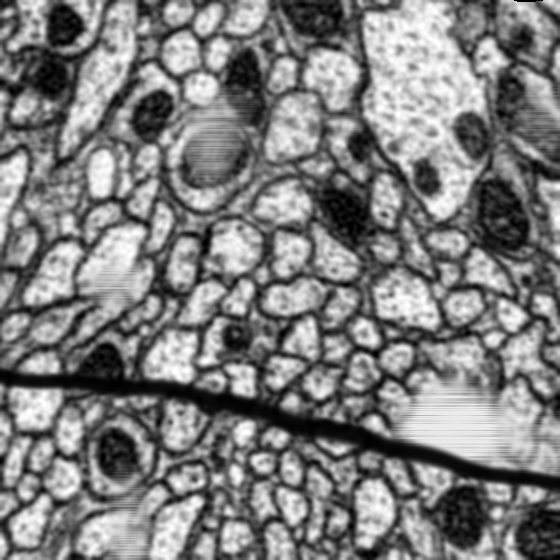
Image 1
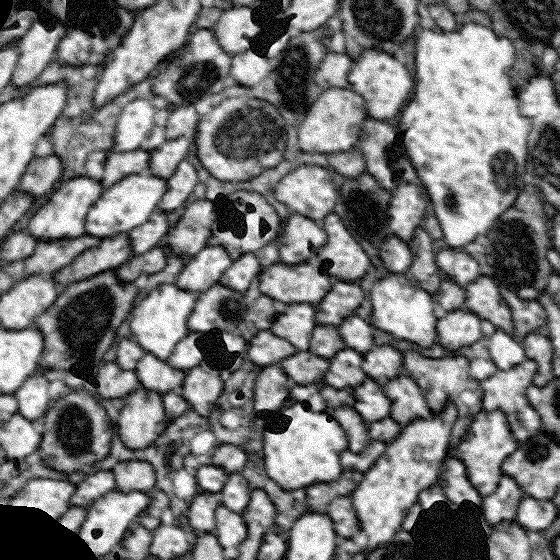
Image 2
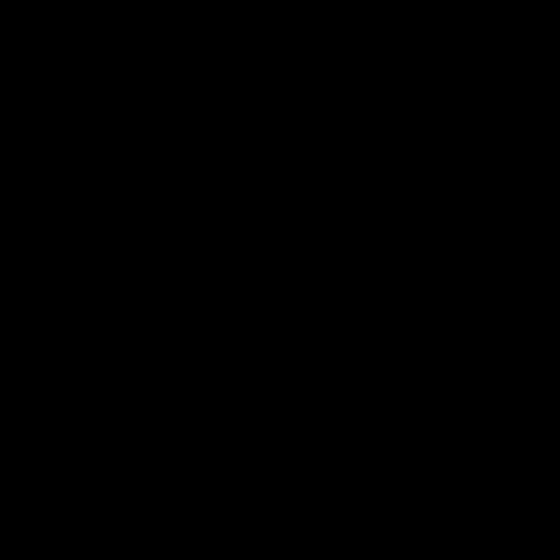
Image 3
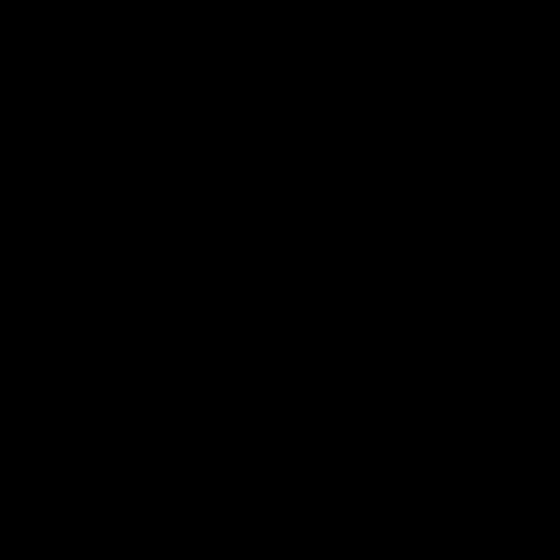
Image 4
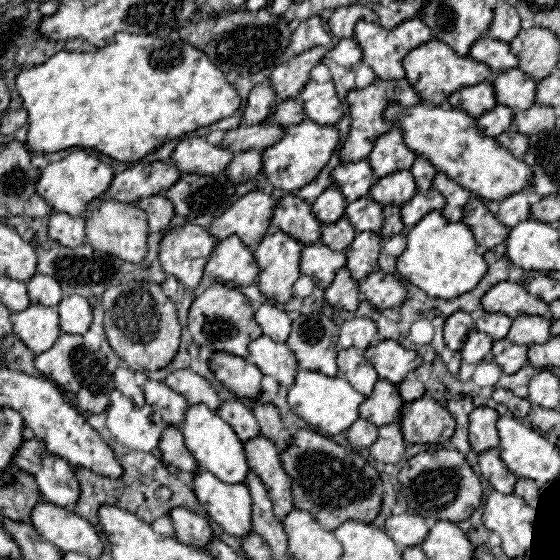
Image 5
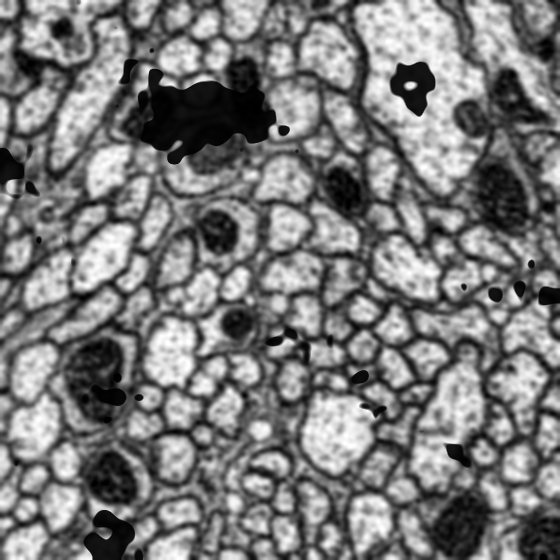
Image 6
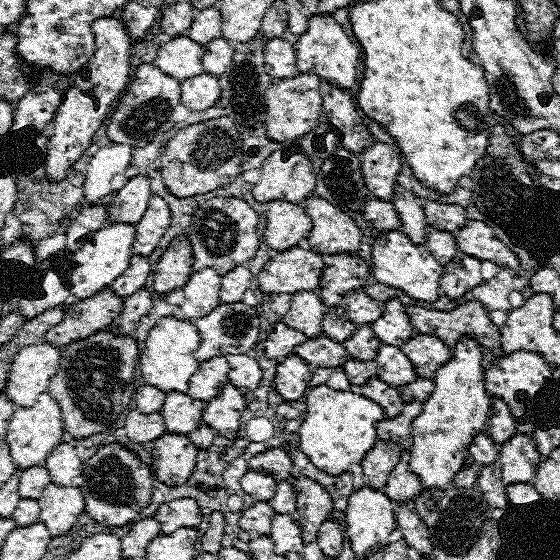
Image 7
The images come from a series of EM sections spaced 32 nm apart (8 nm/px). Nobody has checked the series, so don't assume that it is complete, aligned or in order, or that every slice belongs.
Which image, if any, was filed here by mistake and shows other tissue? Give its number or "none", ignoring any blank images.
none

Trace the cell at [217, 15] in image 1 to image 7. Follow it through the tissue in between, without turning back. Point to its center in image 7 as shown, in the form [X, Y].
[208, 25]

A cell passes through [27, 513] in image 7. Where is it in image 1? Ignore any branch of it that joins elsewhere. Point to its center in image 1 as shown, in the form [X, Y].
[30, 486]

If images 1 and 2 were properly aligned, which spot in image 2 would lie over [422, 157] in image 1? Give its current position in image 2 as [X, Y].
[451, 182]

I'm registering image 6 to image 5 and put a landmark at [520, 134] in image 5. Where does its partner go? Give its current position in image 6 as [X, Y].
[476, 481]

